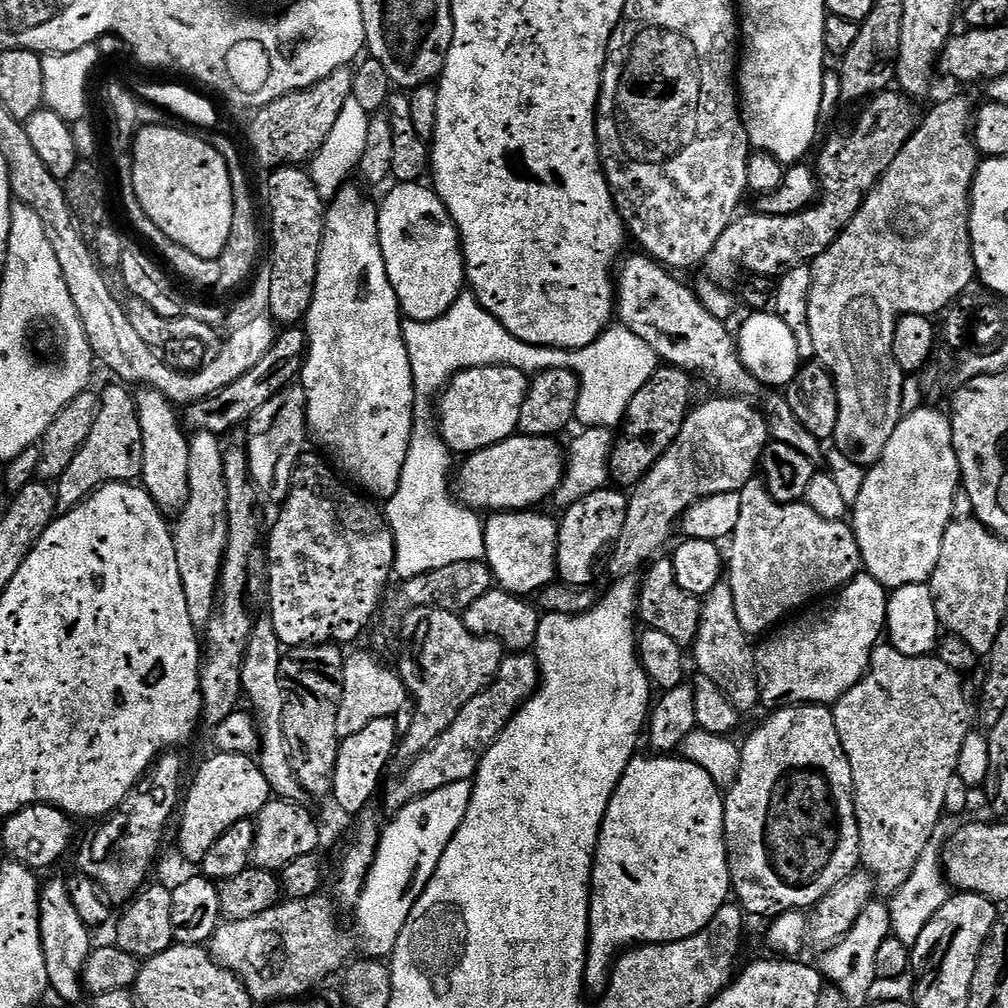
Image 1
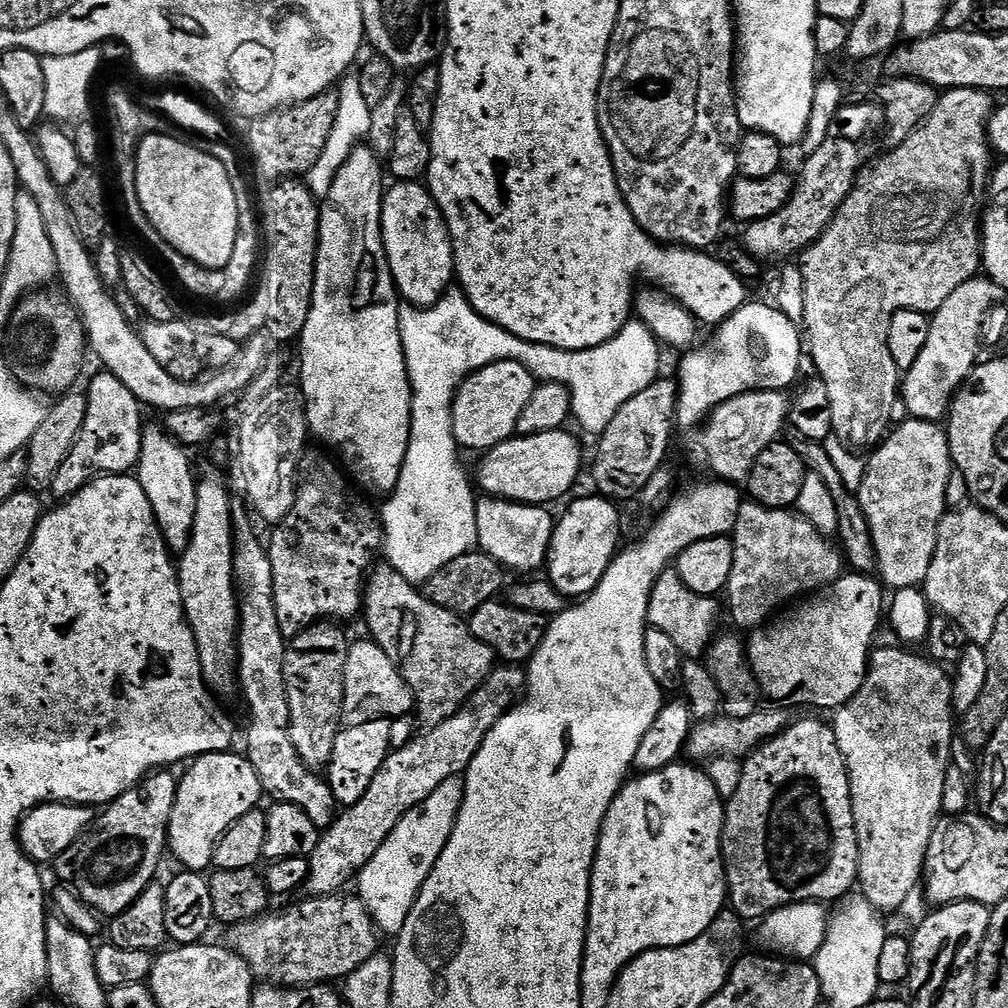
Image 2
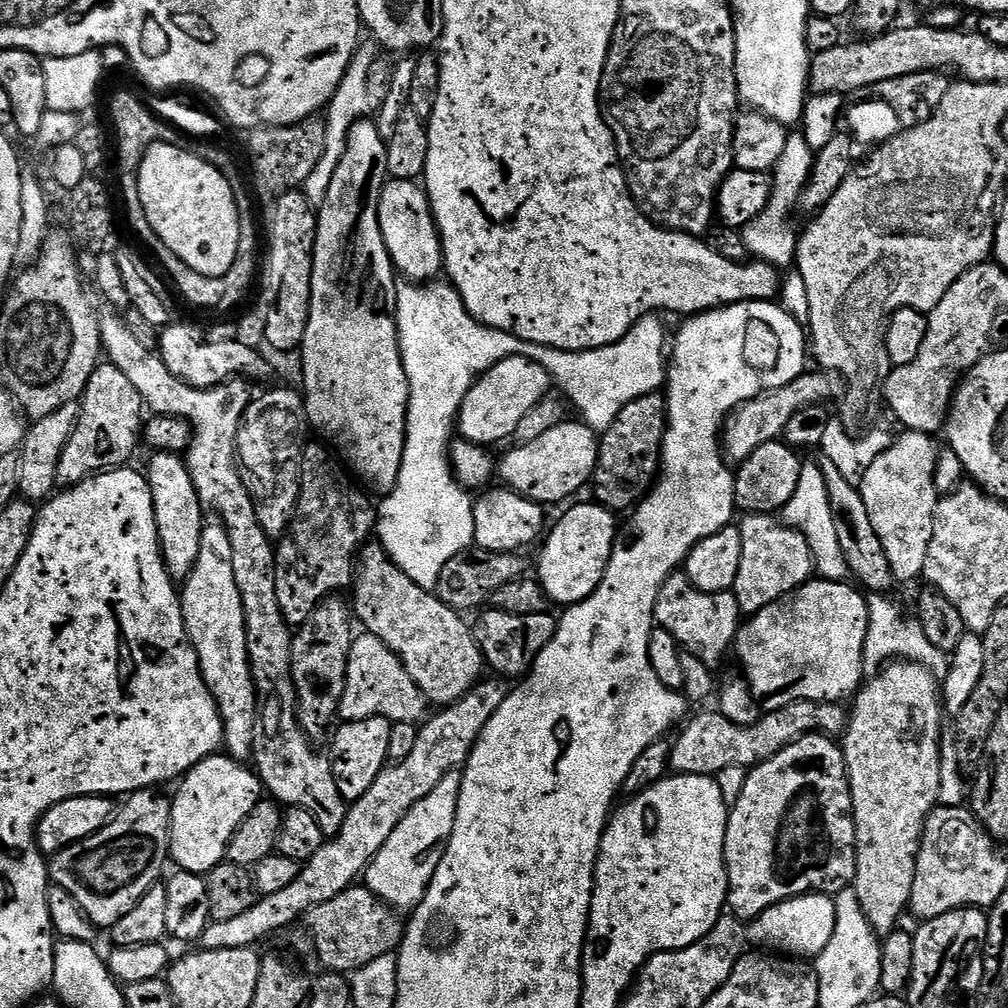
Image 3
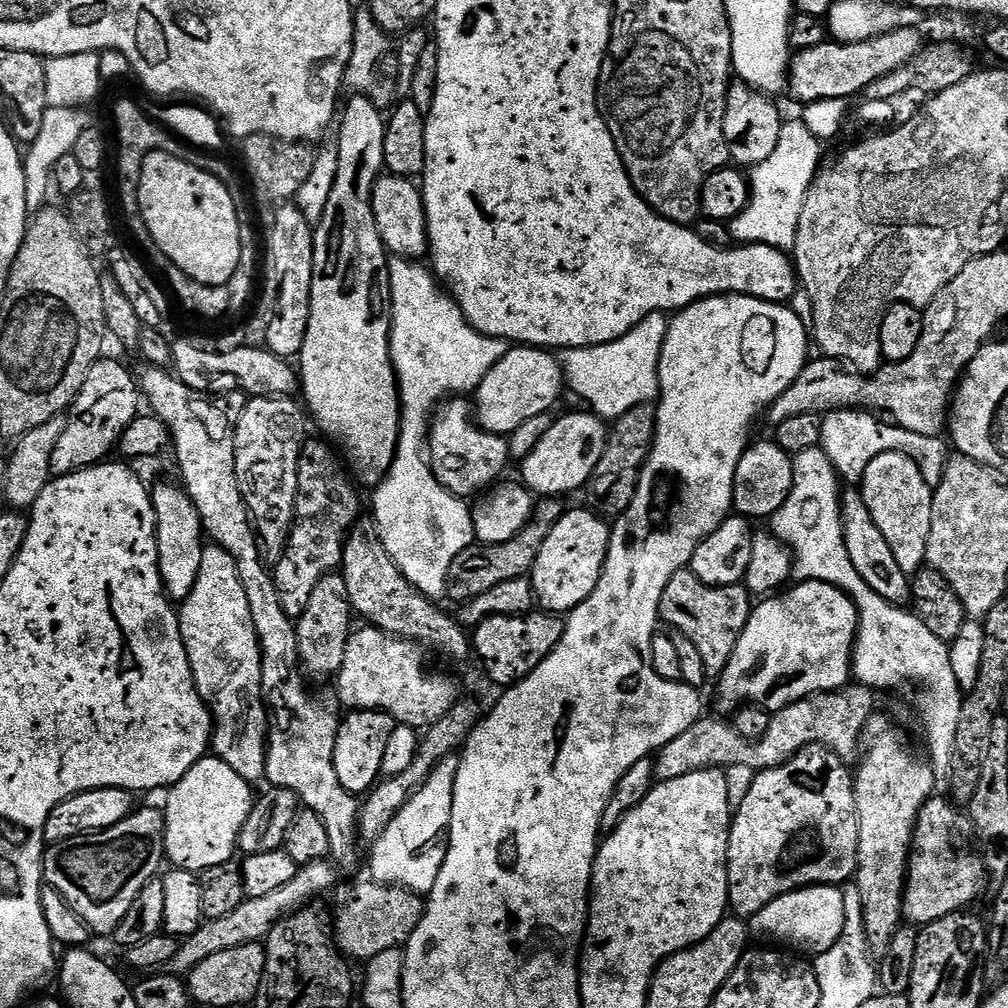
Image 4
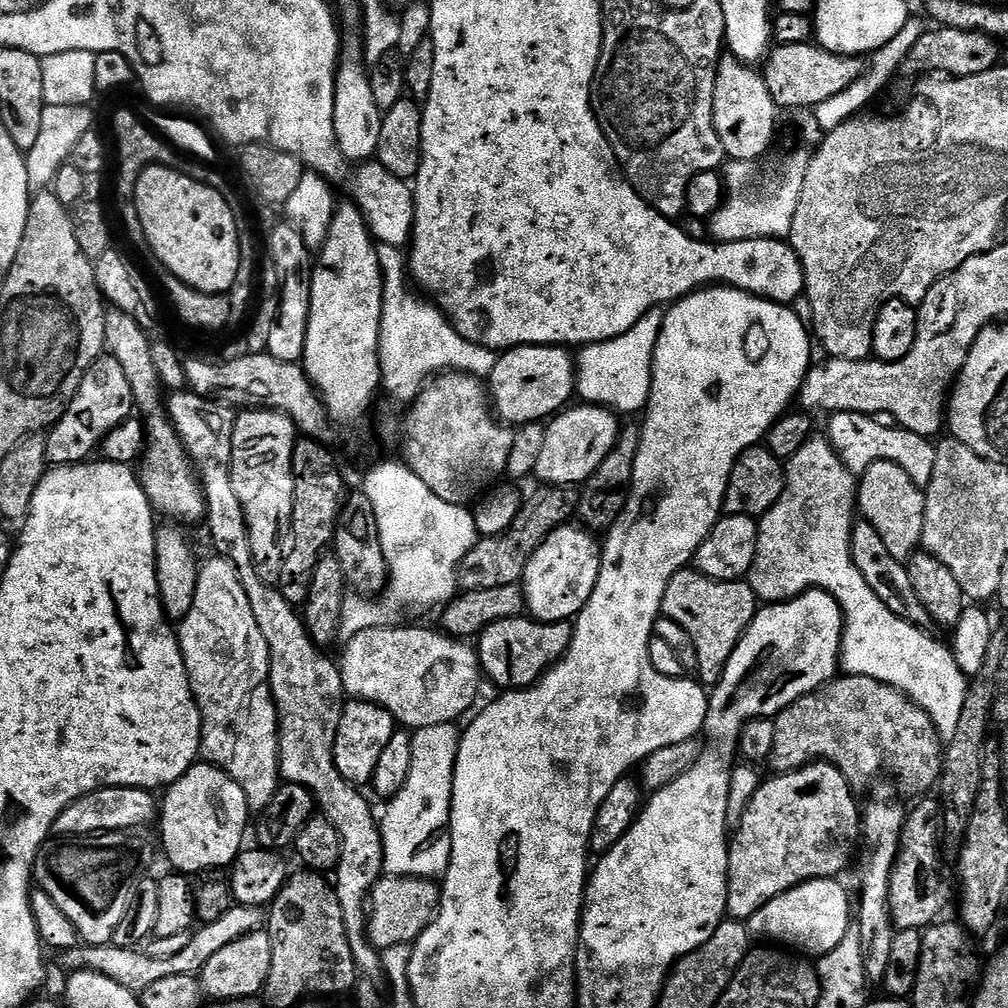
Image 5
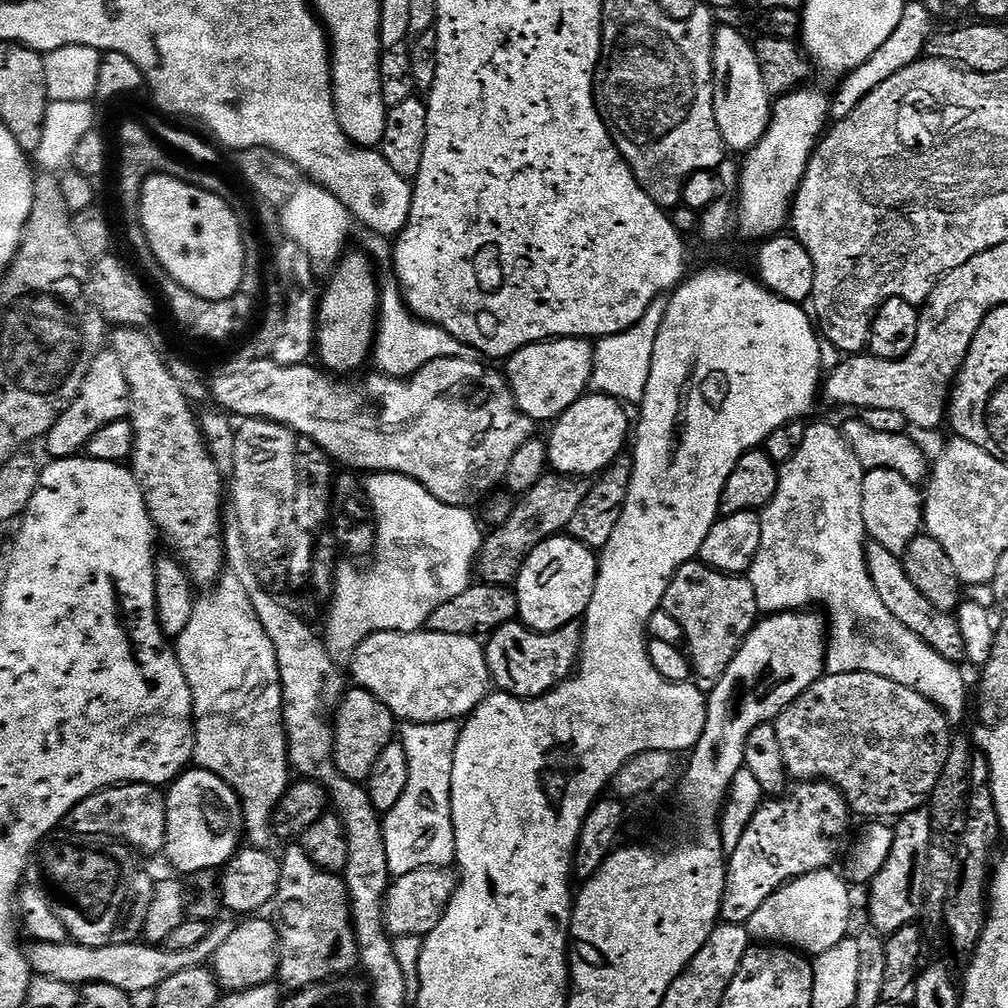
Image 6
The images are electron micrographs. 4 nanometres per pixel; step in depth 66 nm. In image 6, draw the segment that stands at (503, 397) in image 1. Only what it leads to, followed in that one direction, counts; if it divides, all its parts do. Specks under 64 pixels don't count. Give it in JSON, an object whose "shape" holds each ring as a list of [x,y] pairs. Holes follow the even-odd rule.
{"shape":[[[574,336],[542,340],[539,344],[528,344],[507,357],[507,364],[506,375],[516,405],[531,420],[552,422],[589,391],[594,366],[594,344],[591,339]]]}

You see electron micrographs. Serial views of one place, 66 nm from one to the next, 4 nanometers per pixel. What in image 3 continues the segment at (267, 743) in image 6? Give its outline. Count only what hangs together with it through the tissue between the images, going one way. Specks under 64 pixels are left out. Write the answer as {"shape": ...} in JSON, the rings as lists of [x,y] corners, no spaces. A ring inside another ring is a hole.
{"shape":[[[205,523],[201,545],[198,546],[198,560],[194,562],[194,570],[190,570],[187,580],[183,581],[179,598],[188,638],[198,654],[200,673],[220,711],[224,727],[223,747],[233,760],[251,761],[258,719],[256,687],[246,646],[242,594],[238,594],[238,582],[234,582],[230,538],[223,524]]]}

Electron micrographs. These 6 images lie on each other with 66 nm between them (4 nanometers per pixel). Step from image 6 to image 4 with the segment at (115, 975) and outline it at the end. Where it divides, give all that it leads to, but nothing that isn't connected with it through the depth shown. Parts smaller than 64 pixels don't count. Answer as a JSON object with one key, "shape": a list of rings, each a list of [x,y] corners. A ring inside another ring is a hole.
{"shape":[[[328,860],[297,867],[294,878],[290,878],[286,886],[266,894],[263,898],[246,898],[242,906],[238,906],[238,910],[222,918],[205,920],[198,930],[194,930],[194,934],[183,937],[174,958],[168,963],[167,971],[171,975],[184,978],[194,970],[194,966],[206,962],[206,958],[211,958],[213,954],[222,954],[222,950],[234,950],[234,946],[258,944],[267,940],[270,930],[274,930],[278,921],[283,920],[285,916],[291,916],[299,908],[309,907],[315,901],[312,900],[315,896],[330,891],[336,884],[336,876],[338,877],[337,869]]]}

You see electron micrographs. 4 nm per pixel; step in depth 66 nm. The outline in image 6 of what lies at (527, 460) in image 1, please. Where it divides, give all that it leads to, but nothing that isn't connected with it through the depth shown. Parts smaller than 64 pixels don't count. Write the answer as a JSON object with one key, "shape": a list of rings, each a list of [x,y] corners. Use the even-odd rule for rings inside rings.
{"shape":[[[585,394],[581,396],[574,406],[570,406],[560,416],[557,416],[551,425],[552,433],[546,436],[548,445],[548,462],[553,473],[562,476],[575,476],[577,478],[592,478],[604,471],[610,465],[621,459],[620,451],[624,443],[630,440],[630,420],[628,424],[629,409],[613,396],[599,394]]]}

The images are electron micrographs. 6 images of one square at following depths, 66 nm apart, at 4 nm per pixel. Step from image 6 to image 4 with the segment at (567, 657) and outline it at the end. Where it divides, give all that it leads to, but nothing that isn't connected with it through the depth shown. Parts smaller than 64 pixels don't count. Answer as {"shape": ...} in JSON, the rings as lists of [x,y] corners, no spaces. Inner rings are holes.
{"shape":[[[533,610],[526,616],[491,616],[481,622],[471,633],[470,640],[474,645],[474,656],[480,659],[484,672],[496,684],[511,686],[517,680],[525,680],[541,662],[558,646],[564,637],[565,621],[559,615],[543,610]]]}

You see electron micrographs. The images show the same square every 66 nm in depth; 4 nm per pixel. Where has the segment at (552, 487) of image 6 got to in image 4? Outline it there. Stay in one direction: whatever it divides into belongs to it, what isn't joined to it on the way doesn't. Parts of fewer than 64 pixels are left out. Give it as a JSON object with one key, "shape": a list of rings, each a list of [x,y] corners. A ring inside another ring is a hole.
{"shape":[[[544,498],[535,505],[532,518],[524,529],[509,541],[501,544],[473,543],[471,548],[462,550],[458,558],[448,571],[448,591],[449,597],[453,596],[456,602],[473,600],[478,598],[478,594],[486,594],[494,586],[499,586],[502,582],[510,582],[510,578],[528,576],[532,571],[534,562],[538,558],[538,550],[542,550],[542,542],[554,530],[554,526],[564,515],[566,508],[561,501],[556,498]]]}

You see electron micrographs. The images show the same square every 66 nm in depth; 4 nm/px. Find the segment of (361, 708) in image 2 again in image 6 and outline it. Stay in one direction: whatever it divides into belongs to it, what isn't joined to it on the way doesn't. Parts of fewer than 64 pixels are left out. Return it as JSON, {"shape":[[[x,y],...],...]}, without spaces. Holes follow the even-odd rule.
{"shape":[[[372,630],[365,636],[368,637],[352,652],[351,683],[357,688],[364,688],[370,694],[374,694],[374,698],[382,701],[391,710],[397,721],[409,724],[433,724],[434,722],[442,722],[443,720],[460,722],[471,716],[473,710],[490,694],[490,689],[493,687],[492,675],[486,662],[484,644],[477,637],[463,636],[462,634],[438,634],[437,632],[429,632],[427,630]]]}

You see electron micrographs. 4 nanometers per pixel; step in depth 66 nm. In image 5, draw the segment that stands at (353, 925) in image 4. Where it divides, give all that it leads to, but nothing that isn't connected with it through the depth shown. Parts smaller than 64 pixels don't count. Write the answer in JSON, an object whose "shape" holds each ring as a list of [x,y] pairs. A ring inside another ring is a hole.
{"shape":[[[385,875],[374,885],[372,895],[368,897],[368,941],[377,950],[411,945],[439,912],[440,890],[441,885],[432,878]]]}

